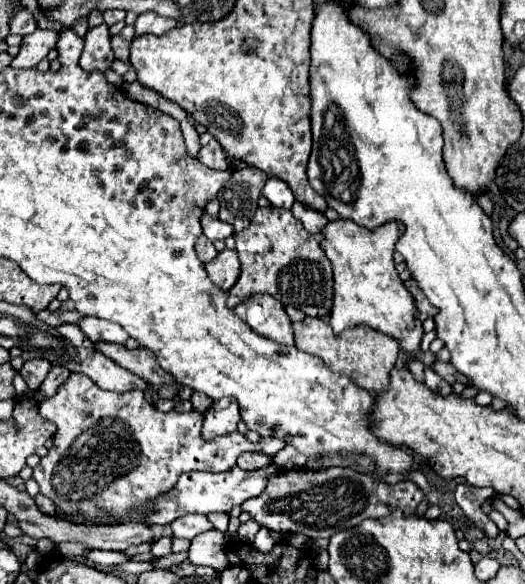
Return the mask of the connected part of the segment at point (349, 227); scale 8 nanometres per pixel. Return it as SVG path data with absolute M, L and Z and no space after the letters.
M338 219L322 229L324 241L320 245L334 269L334 305L330 311L330 327L334 333L340 335L346 329L366 325L378 333L394 337L400 349L414 355L420 351L424 327L416 317L414 299L398 277L392 259L394 245L402 233L404 225L400 223L388 223L370 231L352 221Z

